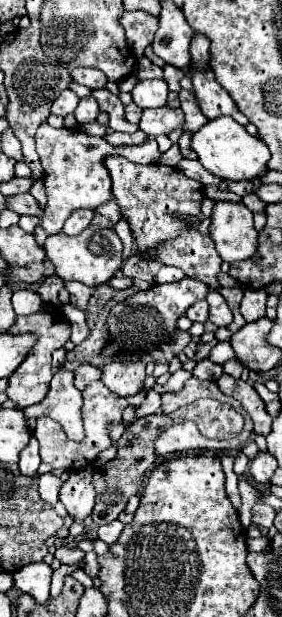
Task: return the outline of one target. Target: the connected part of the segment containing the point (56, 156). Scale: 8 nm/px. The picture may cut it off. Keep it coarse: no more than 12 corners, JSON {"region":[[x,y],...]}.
{"region":[[42,123],[44,231],[62,231],[72,209],[112,199],[104,165],[120,155],[148,165],[158,143],[110,145],[80,129]]}

